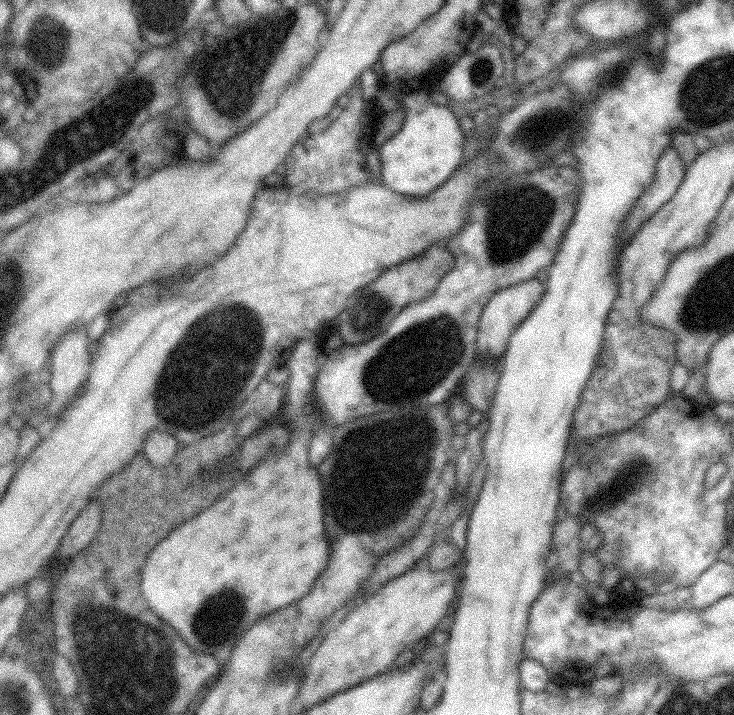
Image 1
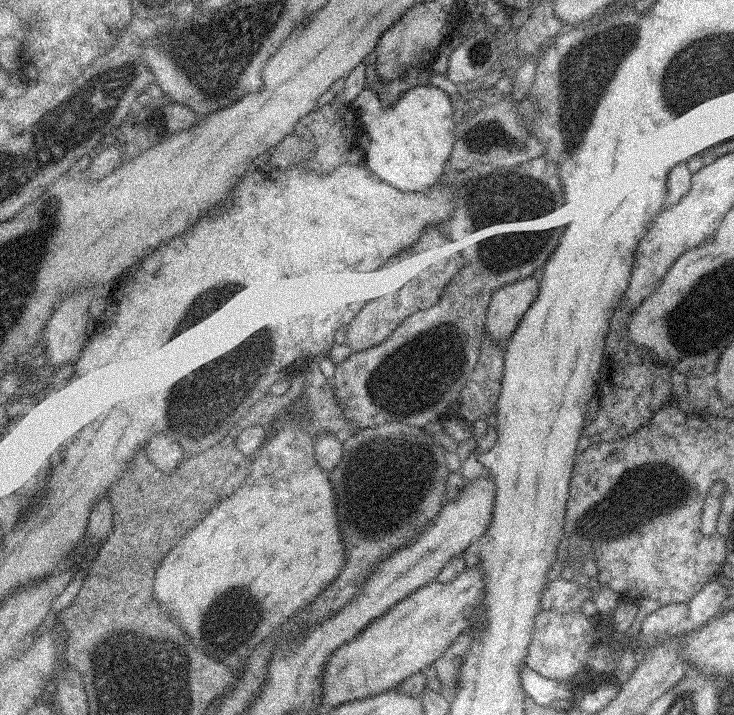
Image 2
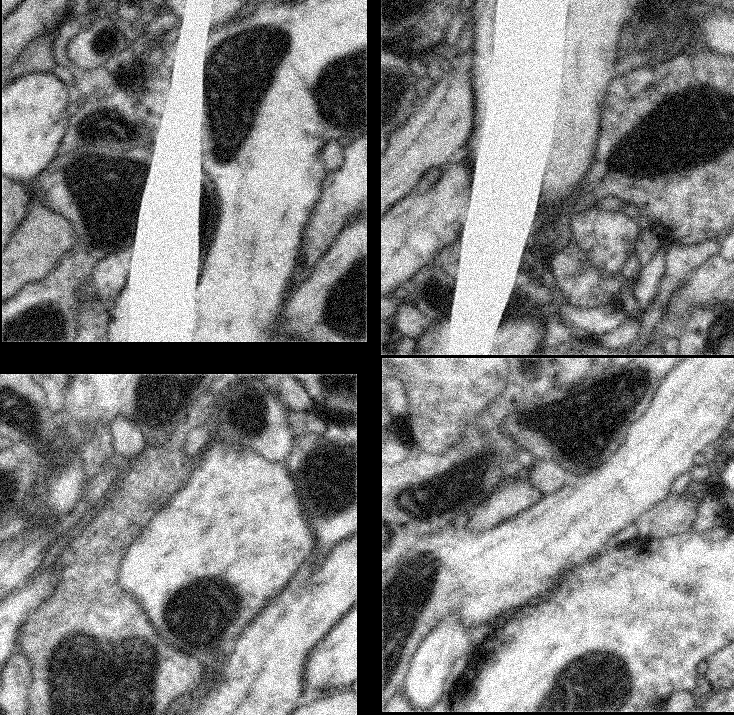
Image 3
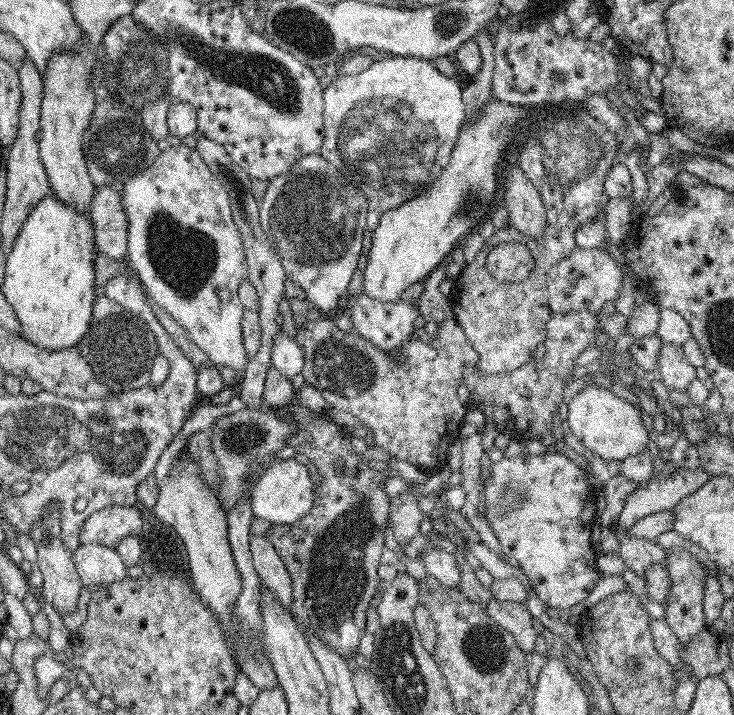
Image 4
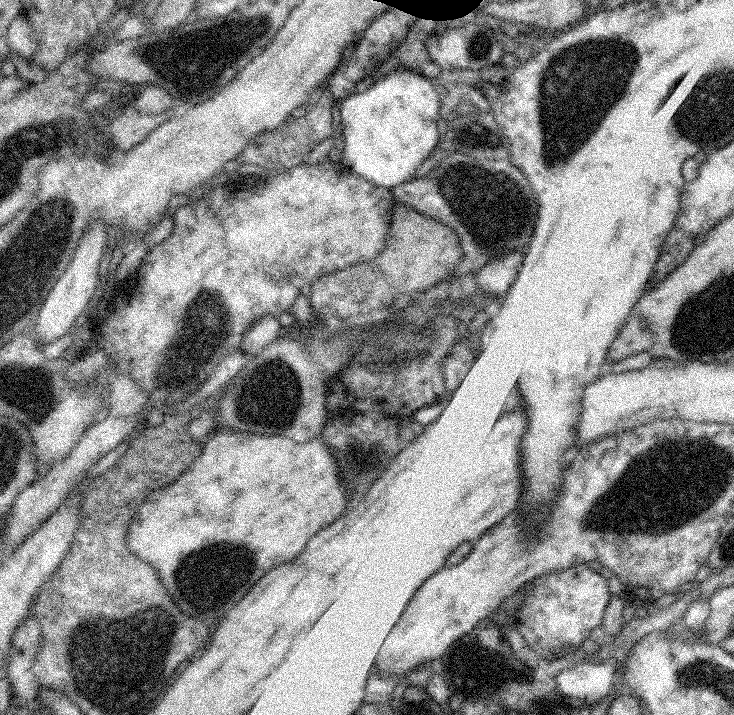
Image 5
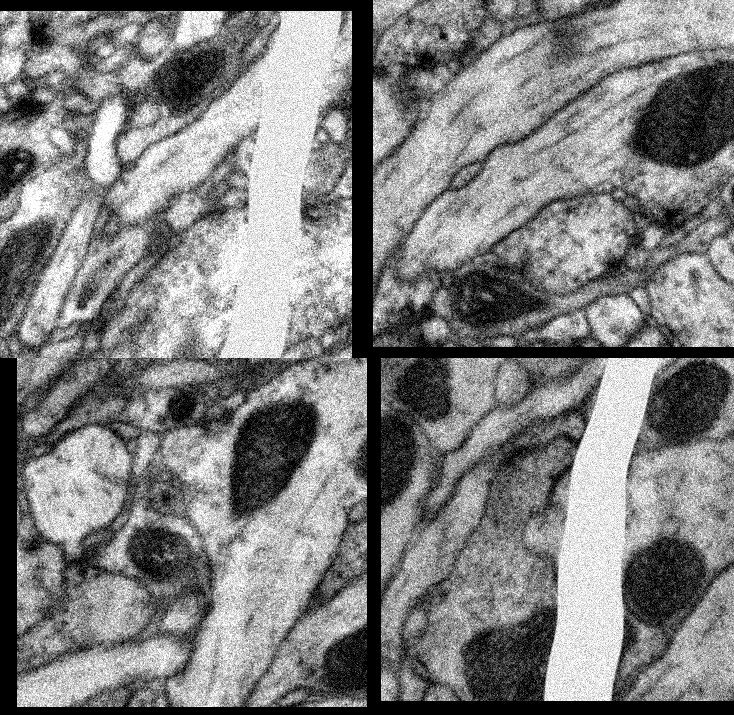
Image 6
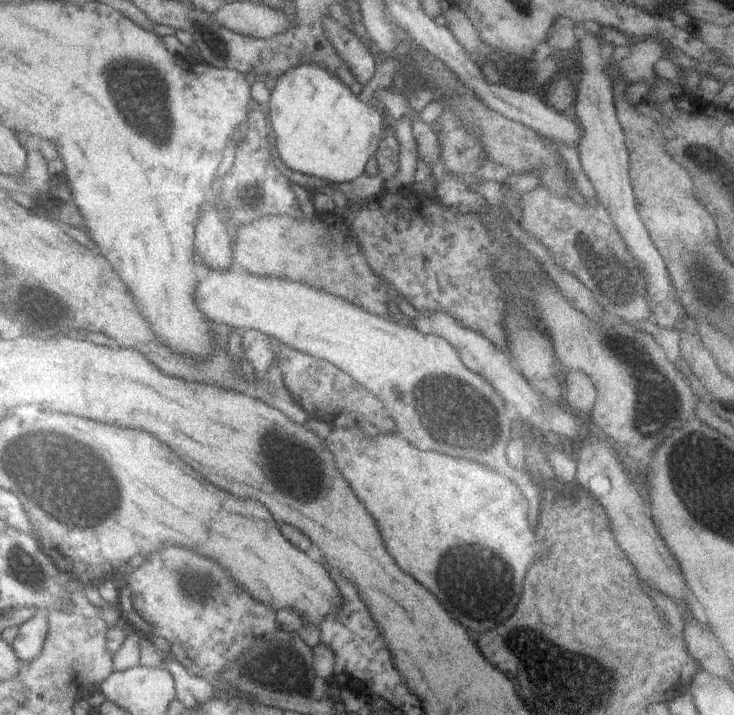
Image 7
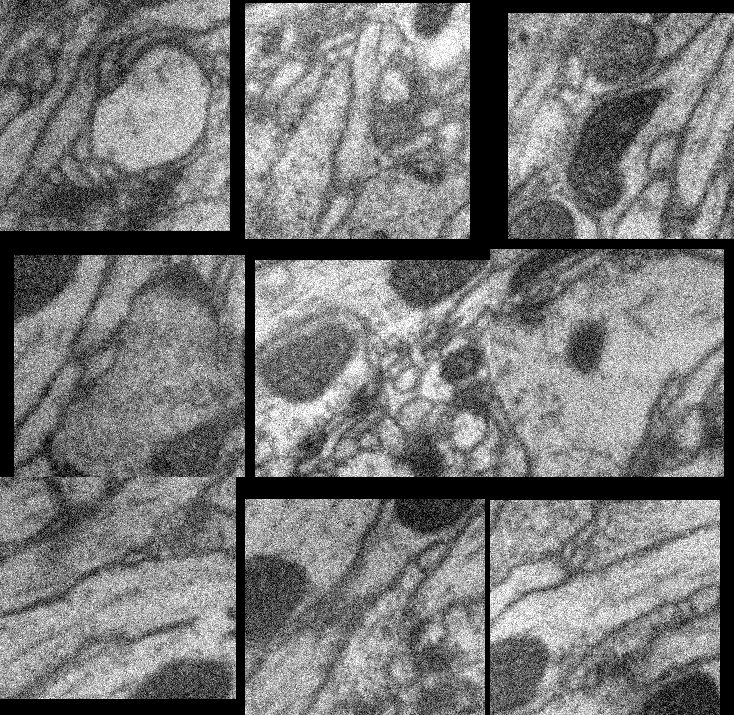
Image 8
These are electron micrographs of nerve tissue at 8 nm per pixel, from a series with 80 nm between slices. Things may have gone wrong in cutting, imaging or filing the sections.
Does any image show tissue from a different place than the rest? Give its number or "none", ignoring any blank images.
4

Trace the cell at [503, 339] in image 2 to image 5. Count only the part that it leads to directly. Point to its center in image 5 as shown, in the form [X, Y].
[496, 279]

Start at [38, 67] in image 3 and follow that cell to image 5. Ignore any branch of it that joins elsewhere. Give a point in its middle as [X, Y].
[413, 55]

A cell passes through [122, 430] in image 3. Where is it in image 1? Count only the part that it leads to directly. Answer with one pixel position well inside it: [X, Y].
[160, 448]

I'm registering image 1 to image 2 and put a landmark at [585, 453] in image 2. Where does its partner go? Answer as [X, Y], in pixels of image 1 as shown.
[577, 437]

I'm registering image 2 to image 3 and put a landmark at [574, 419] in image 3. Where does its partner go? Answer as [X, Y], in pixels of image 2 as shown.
[199, 50]

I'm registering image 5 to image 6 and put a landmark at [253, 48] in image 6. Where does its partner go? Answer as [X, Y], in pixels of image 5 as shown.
[277, 30]

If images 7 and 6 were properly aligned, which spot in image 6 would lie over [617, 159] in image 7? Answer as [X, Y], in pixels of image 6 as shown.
[91, 168]

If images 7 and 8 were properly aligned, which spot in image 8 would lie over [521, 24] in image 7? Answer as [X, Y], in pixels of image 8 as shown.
[437, 26]

